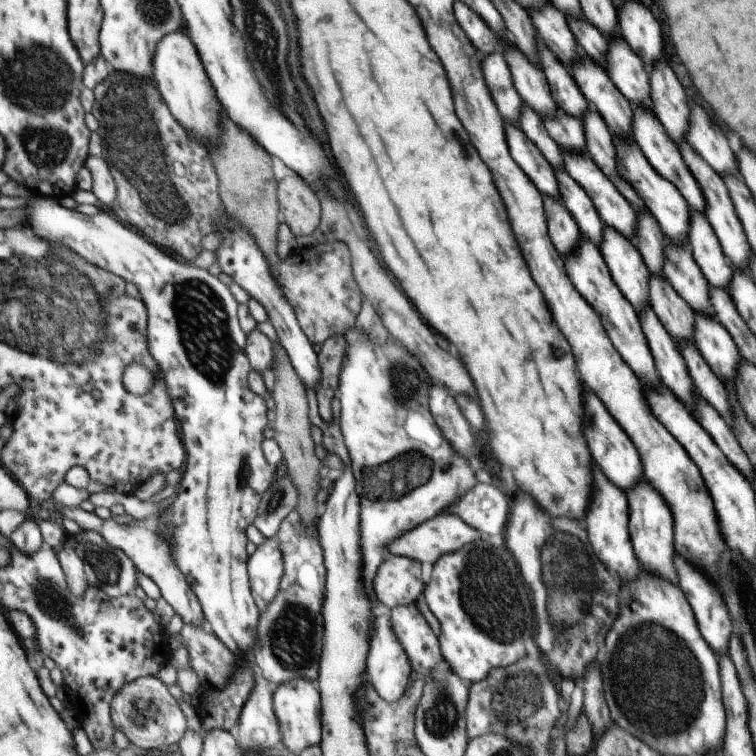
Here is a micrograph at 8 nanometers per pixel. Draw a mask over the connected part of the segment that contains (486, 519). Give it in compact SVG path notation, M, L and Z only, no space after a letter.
M479 484L471 490L471 494L465 493L456 503L445 506L442 512L457 515L475 530L481 530L485 534L495 534L495 532L504 530L509 517L507 512L509 509L507 498L503 496L503 492L499 492L499 488L495 488L491 484Z

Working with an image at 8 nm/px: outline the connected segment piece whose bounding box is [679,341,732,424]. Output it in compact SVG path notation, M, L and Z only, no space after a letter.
M681 341L679 350L685 360L687 374L695 386L696 394L703 397L722 416L723 420L730 424L732 413L722 380L711 372L693 342Z

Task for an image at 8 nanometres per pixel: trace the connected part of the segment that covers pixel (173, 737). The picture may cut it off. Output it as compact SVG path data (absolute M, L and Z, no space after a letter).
M155 675L141 677L125 685L114 698L112 718L131 743L144 749L168 749L171 744L178 744L187 730L178 702Z

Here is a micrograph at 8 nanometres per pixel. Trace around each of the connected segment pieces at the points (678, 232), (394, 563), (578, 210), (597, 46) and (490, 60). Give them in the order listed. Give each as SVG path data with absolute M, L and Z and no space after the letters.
M612 136L616 156L616 169L619 176L632 186L639 195L645 208L656 218L660 231L671 243L683 243L689 224L690 207L679 191L666 178L663 178L650 165L643 150L637 146L633 138Z
M398 556L383 558L371 590L384 610L390 610L395 604L411 604L423 590L419 561Z
M557 169L554 177L558 183L560 202L572 214L581 235L585 235L598 246L602 242L602 230L605 228L605 223L594 206L593 200L564 169Z
M567 15L566 23L582 53L596 63L605 64L604 54L608 45L606 36L583 16L576 19Z
M495 51L486 54L482 60L483 78L493 96L500 113L507 123L518 126L518 116L522 100L514 89L509 67L503 54Z

